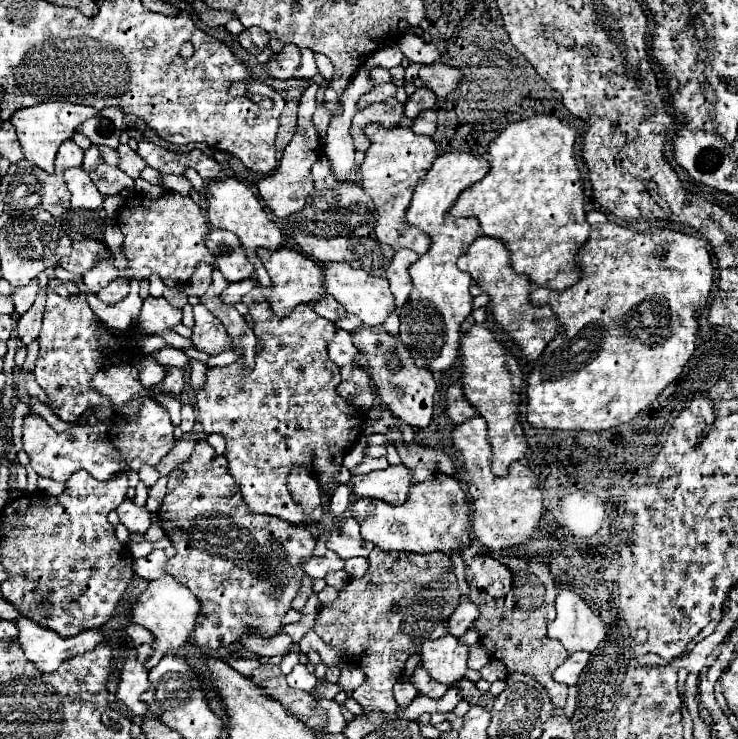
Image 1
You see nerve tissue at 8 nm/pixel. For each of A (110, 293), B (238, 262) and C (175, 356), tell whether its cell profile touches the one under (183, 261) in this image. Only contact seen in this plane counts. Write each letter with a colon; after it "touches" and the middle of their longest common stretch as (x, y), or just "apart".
A: touches (110, 281)
B: touches (208, 247)
C: apart

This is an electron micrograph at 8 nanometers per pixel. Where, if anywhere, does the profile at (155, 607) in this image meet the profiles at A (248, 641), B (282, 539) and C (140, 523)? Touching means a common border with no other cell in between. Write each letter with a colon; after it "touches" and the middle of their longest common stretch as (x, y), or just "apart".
A: apart
B: touches (194, 596)
C: apart

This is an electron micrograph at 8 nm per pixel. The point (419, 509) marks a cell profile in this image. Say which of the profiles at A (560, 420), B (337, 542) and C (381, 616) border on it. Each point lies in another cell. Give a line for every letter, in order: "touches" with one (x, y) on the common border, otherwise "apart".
A: apart
B: touches (359, 530)
C: touches (412, 551)

